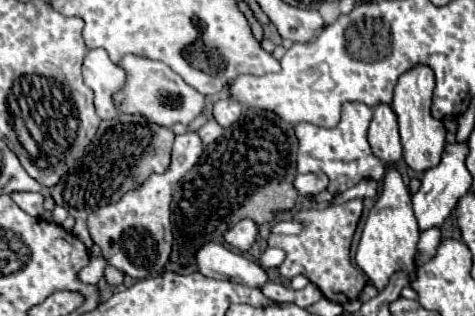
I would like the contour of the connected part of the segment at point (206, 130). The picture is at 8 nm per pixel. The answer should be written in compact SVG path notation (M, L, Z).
M209 118L199 130L199 136L201 136L201 140L203 140L203 144L207 146L207 144L211 144L211 142L215 142L221 134L223 134L223 126L215 120L215 118Z

